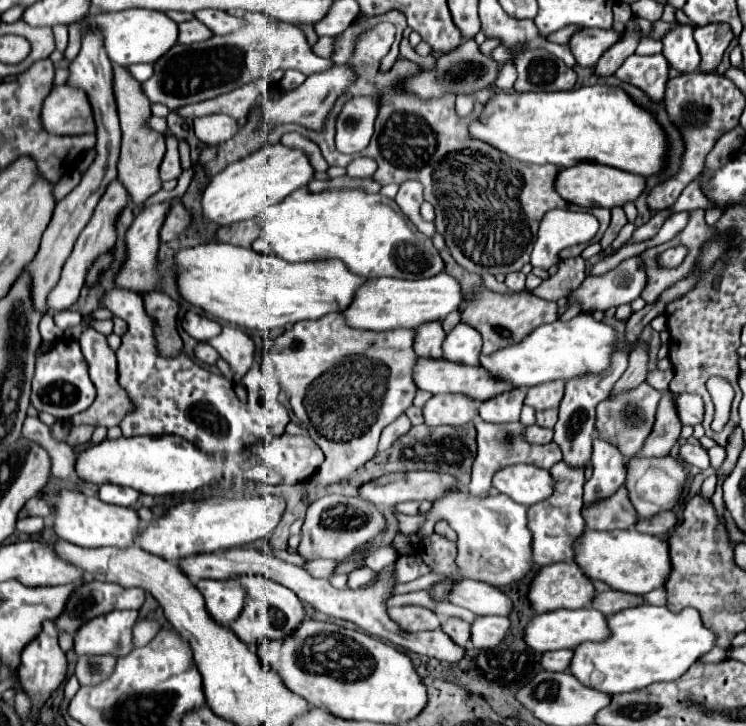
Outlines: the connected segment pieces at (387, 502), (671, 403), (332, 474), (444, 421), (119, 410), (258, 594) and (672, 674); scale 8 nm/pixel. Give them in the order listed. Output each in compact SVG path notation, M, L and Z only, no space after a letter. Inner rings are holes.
M408 471L372 479L358 487L358 495L374 505L394 507L402 501L430 501L434 495L442 495L446 487L456 487L456 479L438 471Z
M664 391L660 405L658 405L654 431L646 439L638 457L668 455L680 437L680 429L682 429L682 423L680 423L678 411L676 411L676 395L672 391Z
M328 313L314 321L298 321L290 331L284 331L264 351L274 365L280 369L278 381L290 397L294 415L304 423L312 441L324 451L326 459L312 477L320 487L352 475L360 465L370 461L378 451L378 439L386 425L402 415L416 395L410 371L414 367L414 329L392 329L392 331L364 331L350 329L344 325L340 313Z
M434 395L424 405L426 425L466 425L478 417L478 403L468 395Z
M84 315L82 317L84 321L84 331L78 339L80 347L82 347L82 353L88 361L88 367L90 367L90 377L98 389L98 395L96 395L96 401L82 413L74 415L70 421L72 425L82 425L82 423L90 423L90 425L104 425L104 427L114 427L114 425L120 425L120 421L124 419L124 415L132 413L134 411L134 403L130 401L130 397L126 395L126 391L120 387L118 383L118 373L116 373L116 353L108 347L106 343L106 337L102 333L98 333L96 329L90 327L92 323L92 315Z
M236 575L234 577L246 591L246 605L242 615L232 623L232 631L246 643L256 645L260 639L284 639L288 637L304 619L304 607L300 599L288 587L266 579L264 575Z
M638 605L632 609L618 611L610 615L608 619L610 635L604 641L588 641L574 647L574 655L570 659L570 673L586 687L594 691L602 691L608 695L636 691L642 687L648 687L656 681L672 681L684 675L688 667L700 659L704 653L708 653L714 647L714 633L704 627L700 615L696 609L682 609L680 613L672 613L666 607L654 607L654 605Z

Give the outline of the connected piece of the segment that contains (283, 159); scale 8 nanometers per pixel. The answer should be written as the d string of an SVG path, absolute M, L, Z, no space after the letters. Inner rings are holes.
M266 143L262 149L254 151L254 155L230 163L230 167L212 177L202 197L202 213L208 221L220 225L252 219L260 215L262 209L280 203L292 191L308 185L312 177L314 167L302 149L284 147L282 143Z

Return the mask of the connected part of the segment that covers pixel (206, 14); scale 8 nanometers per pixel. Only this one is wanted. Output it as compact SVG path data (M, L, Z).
M218 9L196 11L196 17L202 23L206 23L206 27L210 27L214 31L214 35L228 35L242 25L240 17L232 17L226 11L218 11Z

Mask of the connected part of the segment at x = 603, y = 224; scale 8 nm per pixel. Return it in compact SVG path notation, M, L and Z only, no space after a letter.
M590 209L590 213L600 221L600 229L598 229L596 237L592 239L592 243L598 243L602 239L602 235L604 235L604 231L610 225L610 209Z

